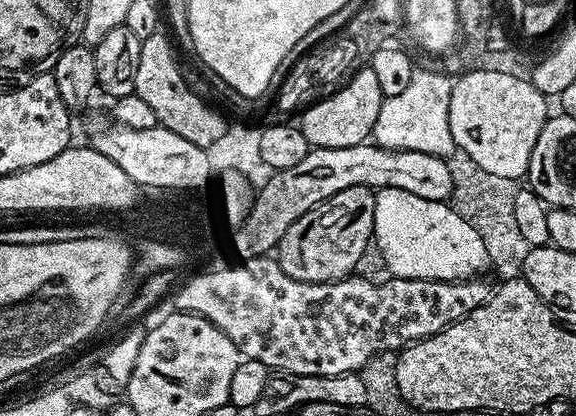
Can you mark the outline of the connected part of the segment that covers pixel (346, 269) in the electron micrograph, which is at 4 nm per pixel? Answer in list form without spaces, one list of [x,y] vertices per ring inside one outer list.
[[[355,185],[303,213],[277,242],[275,258],[283,273],[308,283],[334,283],[350,278],[365,250],[371,247],[376,204],[374,188]]]

